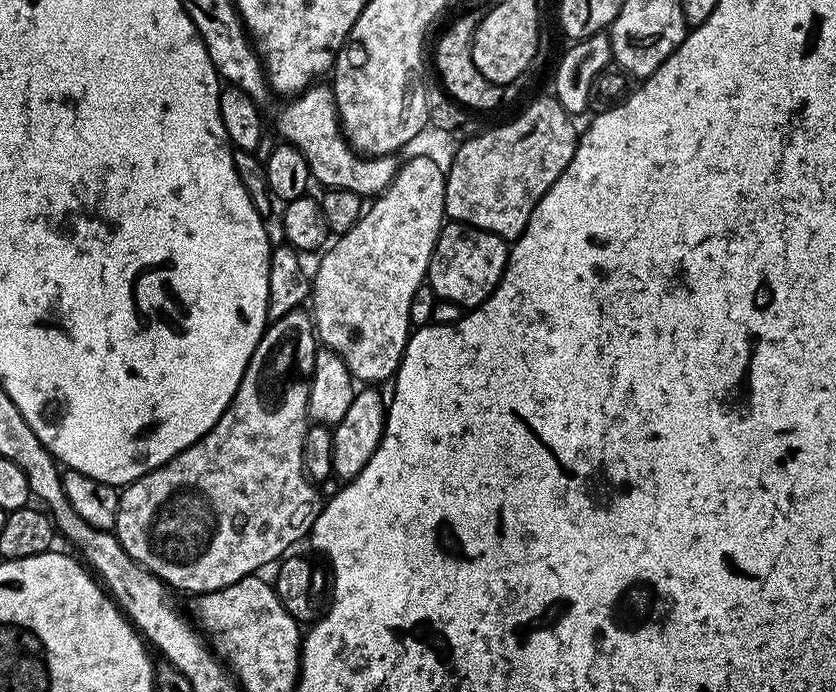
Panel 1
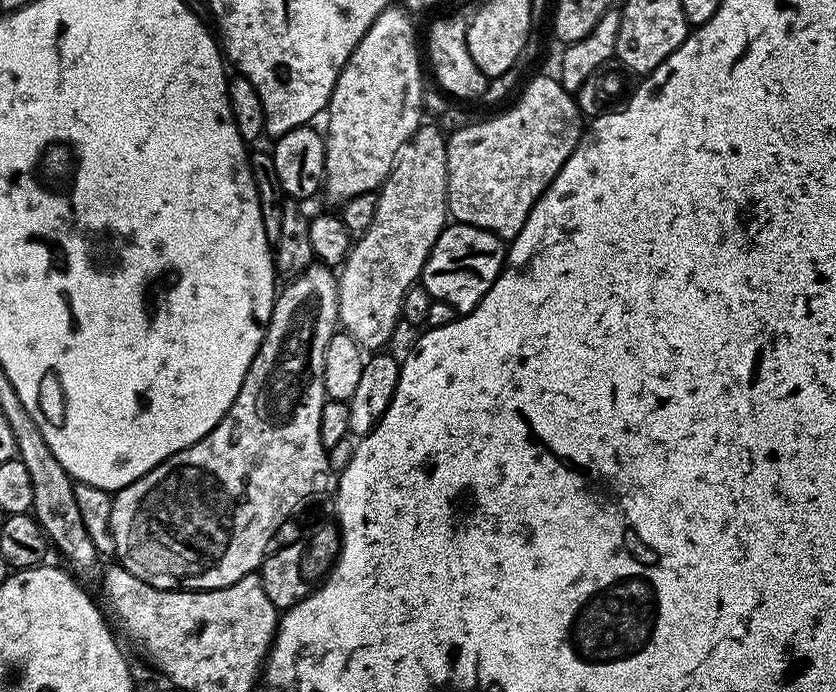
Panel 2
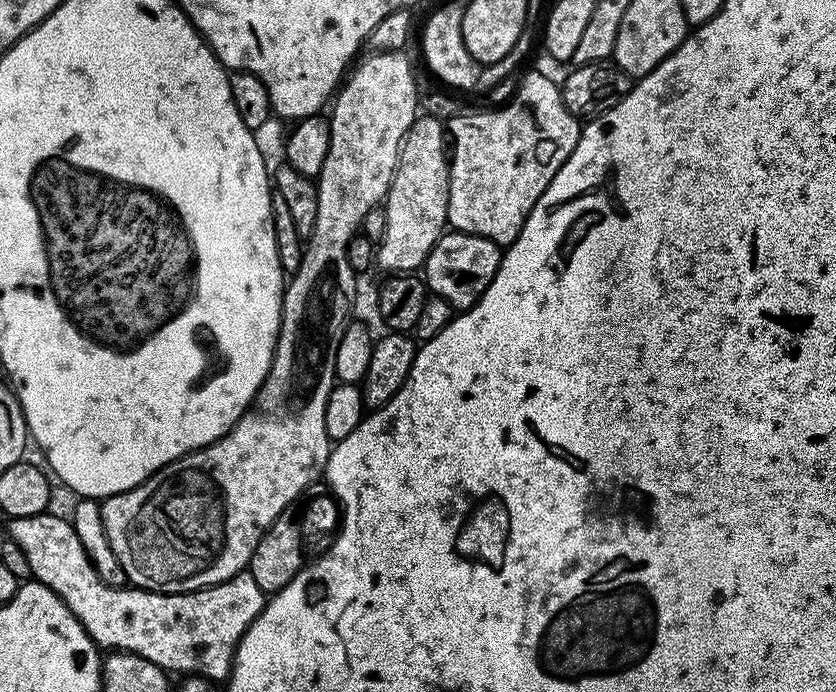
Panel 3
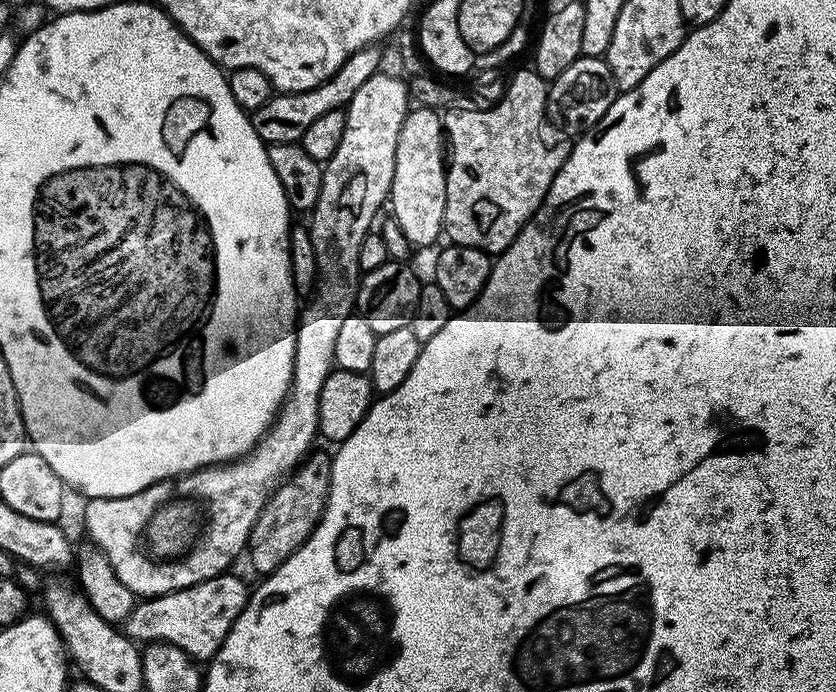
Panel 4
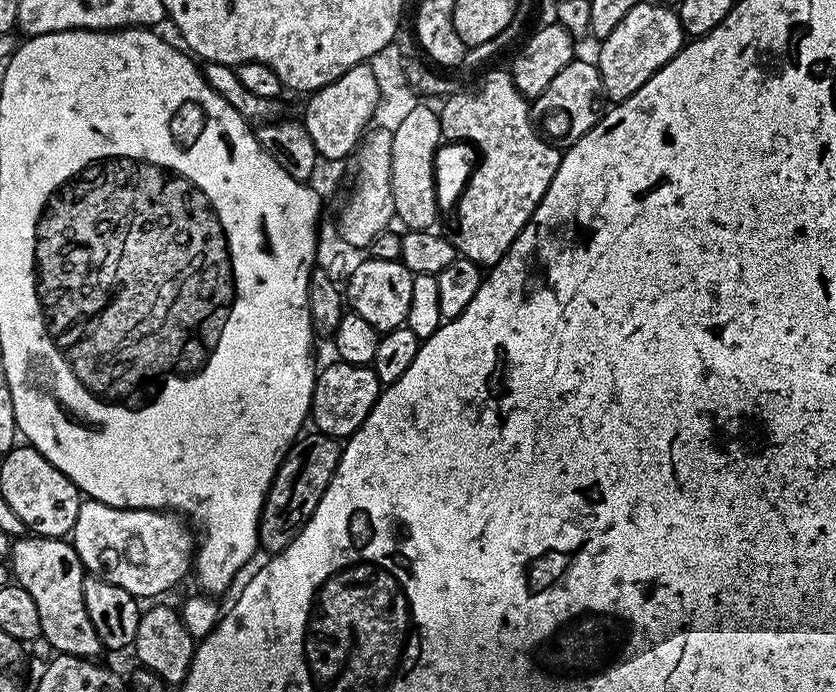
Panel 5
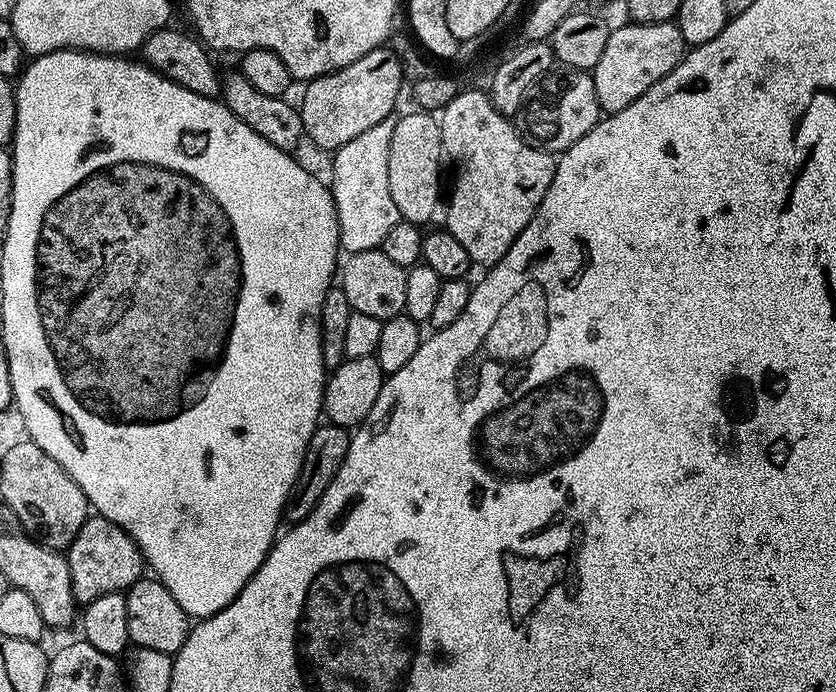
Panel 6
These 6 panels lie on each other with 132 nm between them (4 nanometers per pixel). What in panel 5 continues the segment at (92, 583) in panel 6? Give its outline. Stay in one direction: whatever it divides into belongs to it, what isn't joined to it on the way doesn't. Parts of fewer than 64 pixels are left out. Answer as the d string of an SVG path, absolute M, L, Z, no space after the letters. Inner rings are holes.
M88 498L80 505L70 542L84 564L85 573L102 578L114 586L122 586L122 590L131 596L160 598L187 572L189 575L194 564L194 532L183 522L171 510L115 508L106 502Z

